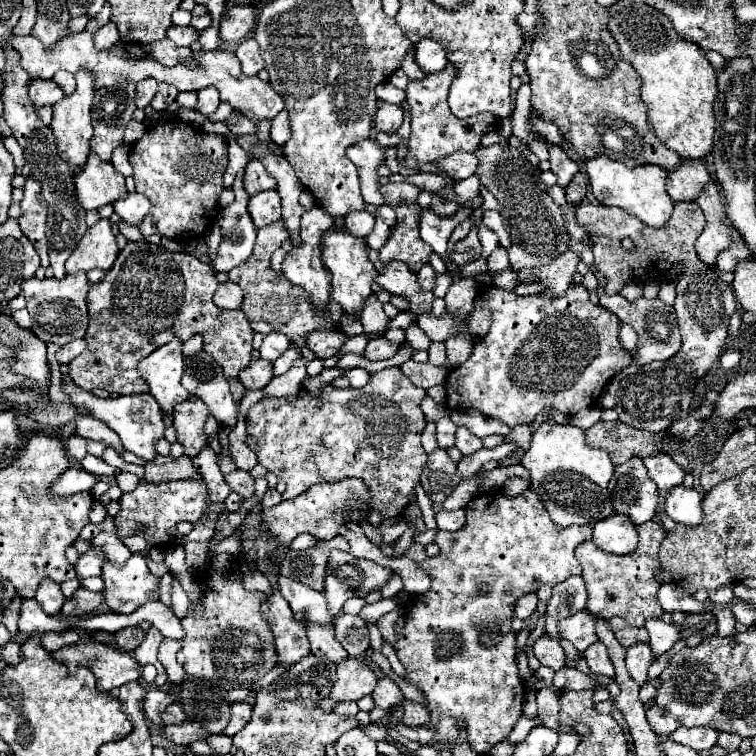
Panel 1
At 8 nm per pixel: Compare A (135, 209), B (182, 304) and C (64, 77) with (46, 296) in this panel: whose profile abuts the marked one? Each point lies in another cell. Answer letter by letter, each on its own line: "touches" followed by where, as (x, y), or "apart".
A: apart
B: touches (87, 310)
C: apart

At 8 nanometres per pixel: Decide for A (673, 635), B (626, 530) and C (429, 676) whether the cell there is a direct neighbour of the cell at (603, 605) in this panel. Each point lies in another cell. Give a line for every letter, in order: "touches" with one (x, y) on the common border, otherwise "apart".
A: touches (649, 618)
B: touches (617, 553)
C: touches (576, 558)

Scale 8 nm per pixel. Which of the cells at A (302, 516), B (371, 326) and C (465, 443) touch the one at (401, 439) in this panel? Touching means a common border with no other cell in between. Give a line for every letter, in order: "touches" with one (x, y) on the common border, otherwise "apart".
A: touches (336, 481)
B: apart
C: apart

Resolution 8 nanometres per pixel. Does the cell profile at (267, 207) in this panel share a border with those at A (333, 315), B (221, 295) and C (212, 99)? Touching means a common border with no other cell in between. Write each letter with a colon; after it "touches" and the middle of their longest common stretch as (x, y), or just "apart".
A: touches (268, 225)
B: apart
C: apart

